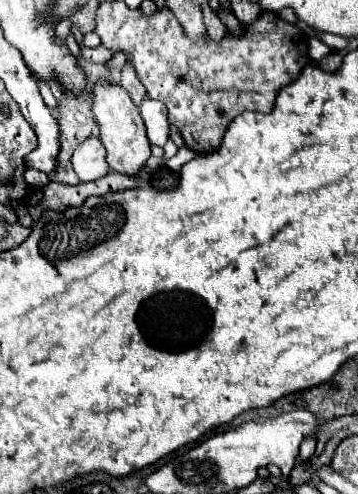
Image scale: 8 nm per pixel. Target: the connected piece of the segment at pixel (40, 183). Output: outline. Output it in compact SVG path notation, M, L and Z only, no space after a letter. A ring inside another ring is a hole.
M27 168L24 178L26 179L26 183L33 188L42 188L49 183L48 176L34 168Z

